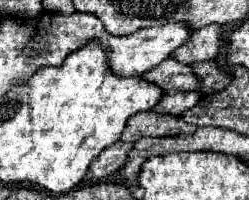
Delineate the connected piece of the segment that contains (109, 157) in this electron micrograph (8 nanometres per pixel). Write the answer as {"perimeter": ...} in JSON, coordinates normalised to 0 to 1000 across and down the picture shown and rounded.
{"perimeter":[[[474,710],[474,720],[450,720],[442,740],[418,740],[386,800],[369,800],[353,860],[361,860],[361,890],[378,910],[402,910],[434,880],[450,880],[474,840],[490,840],[490,820],[506,810],[506,780],[522,760],[538,720],[530,710]]]}

